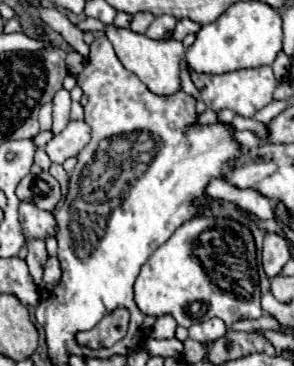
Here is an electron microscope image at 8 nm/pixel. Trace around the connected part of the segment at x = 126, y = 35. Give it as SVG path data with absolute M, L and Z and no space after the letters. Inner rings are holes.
M108 24L104 28L108 40L112 42L116 56L120 58L120 62L124 64L126 70L134 72L152 92L160 94L160 96L168 96L176 90L180 90L180 60L184 56L184 46L178 40L150 40L144 34L136 34L130 28L116 28L114 24Z

